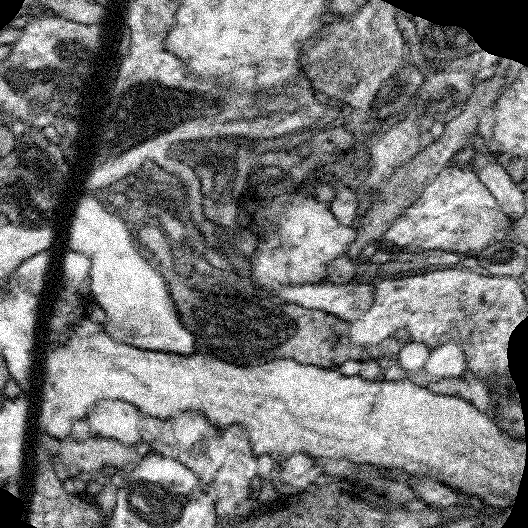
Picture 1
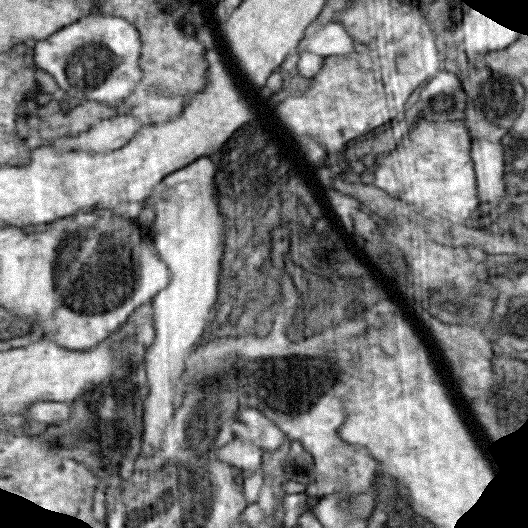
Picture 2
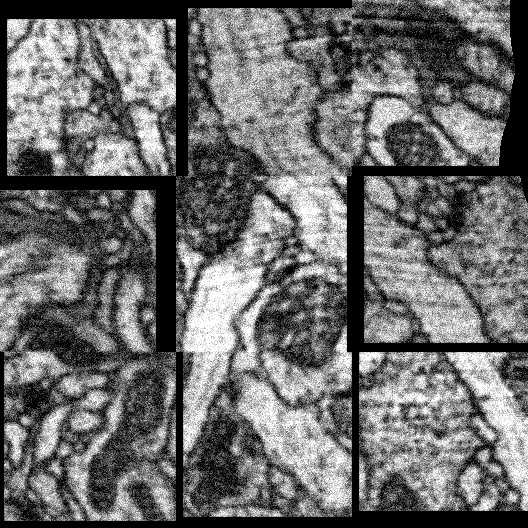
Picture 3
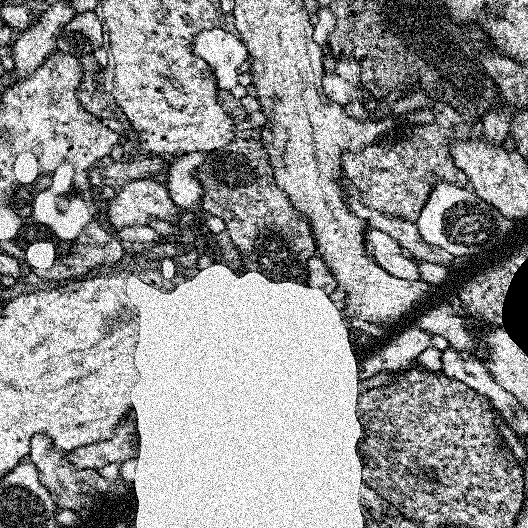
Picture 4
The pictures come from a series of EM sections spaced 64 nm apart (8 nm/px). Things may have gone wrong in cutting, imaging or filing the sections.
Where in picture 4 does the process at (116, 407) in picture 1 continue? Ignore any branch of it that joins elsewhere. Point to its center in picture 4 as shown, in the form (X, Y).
(387, 251)

